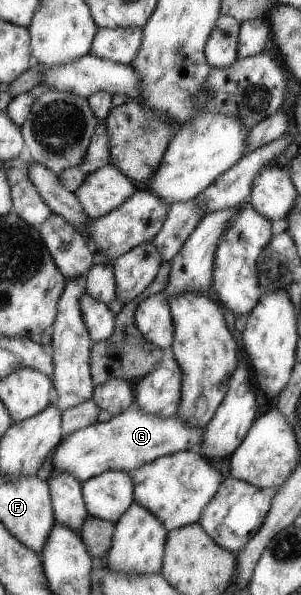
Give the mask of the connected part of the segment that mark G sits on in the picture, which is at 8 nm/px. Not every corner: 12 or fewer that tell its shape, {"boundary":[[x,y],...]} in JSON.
{"boundary":[[132,406],[61,439],[47,466],[80,484],[196,450],[204,428]]}

